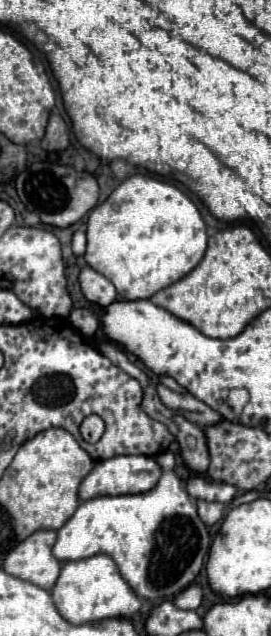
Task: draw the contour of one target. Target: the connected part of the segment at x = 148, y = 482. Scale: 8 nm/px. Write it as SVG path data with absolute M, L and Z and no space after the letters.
M116 456L98 462L94 470L82 480L78 494L80 500L110 494L138 494L156 486L162 476L160 466L152 456Z

